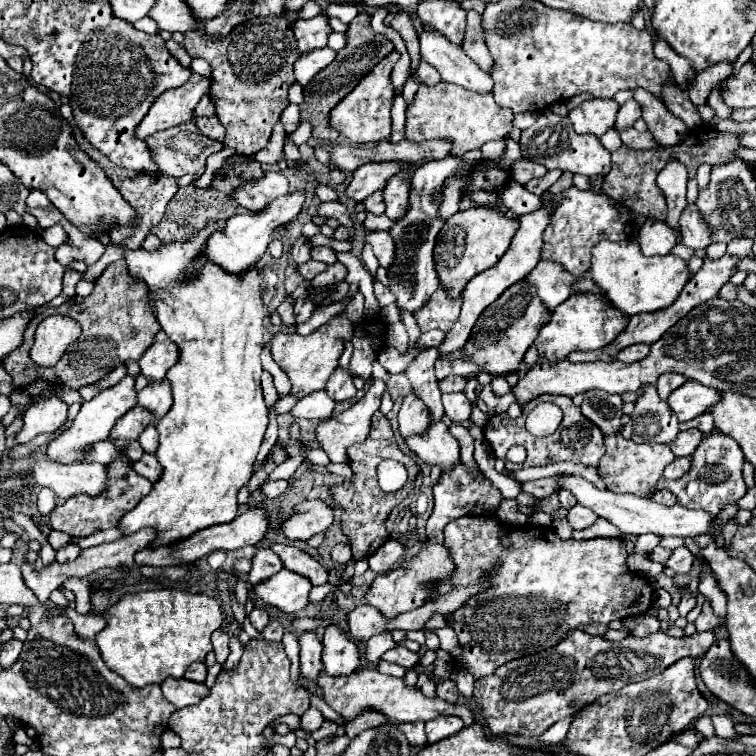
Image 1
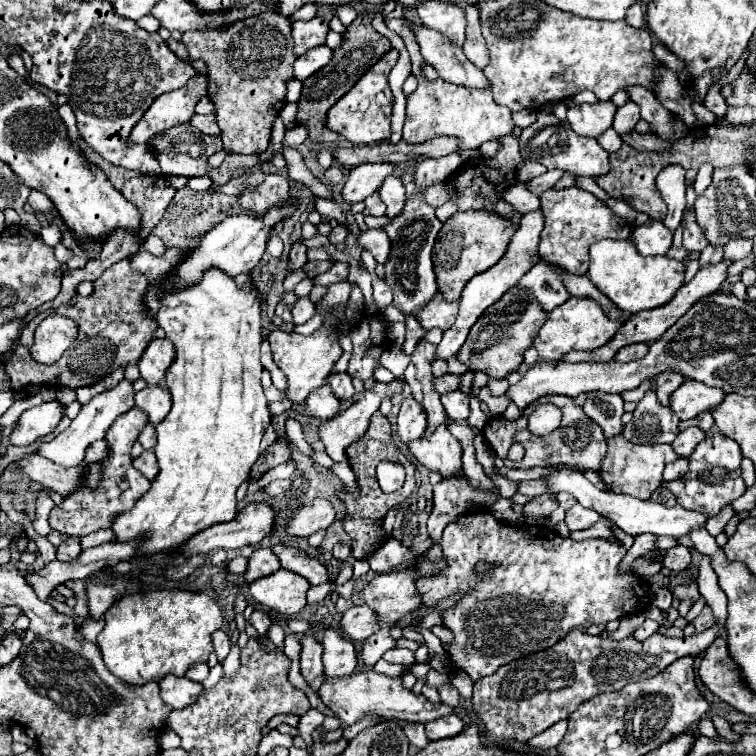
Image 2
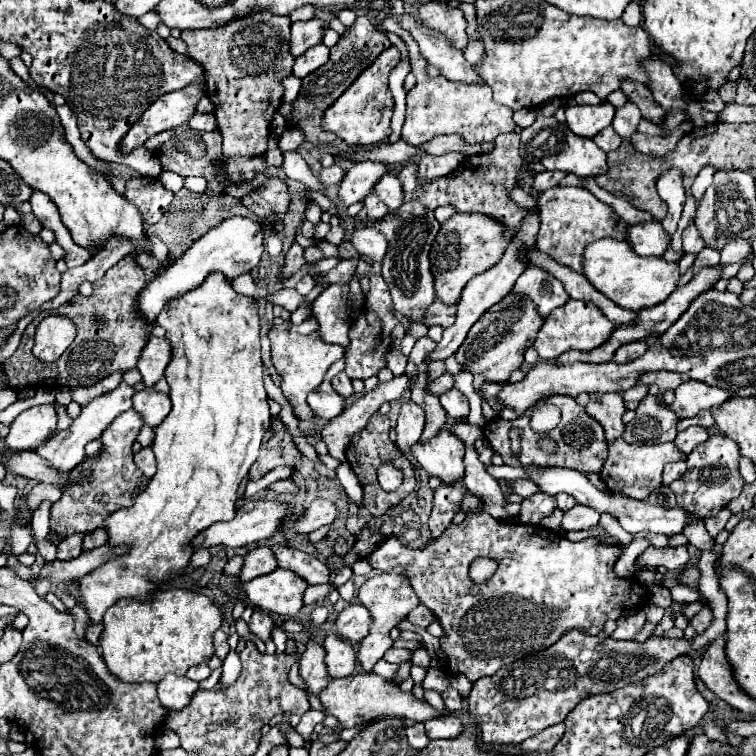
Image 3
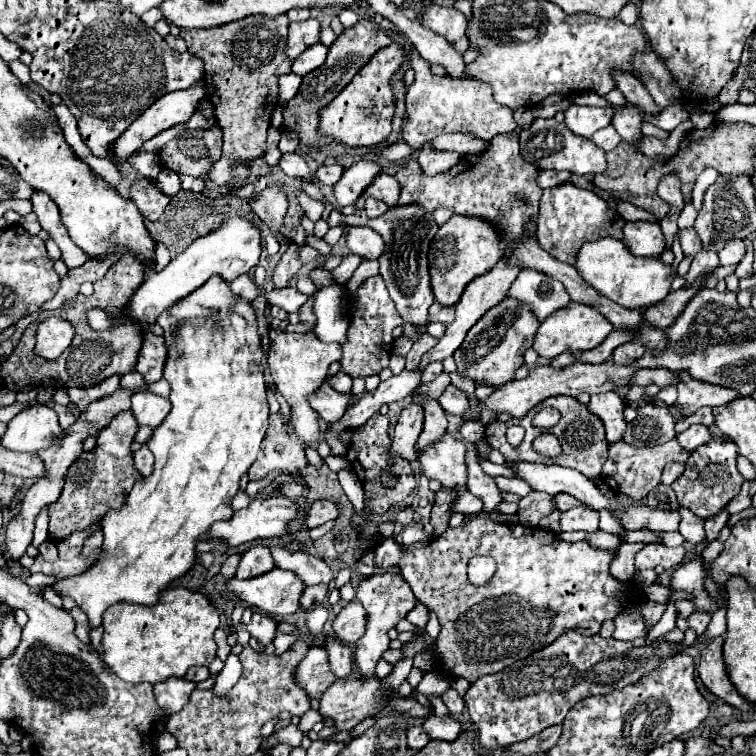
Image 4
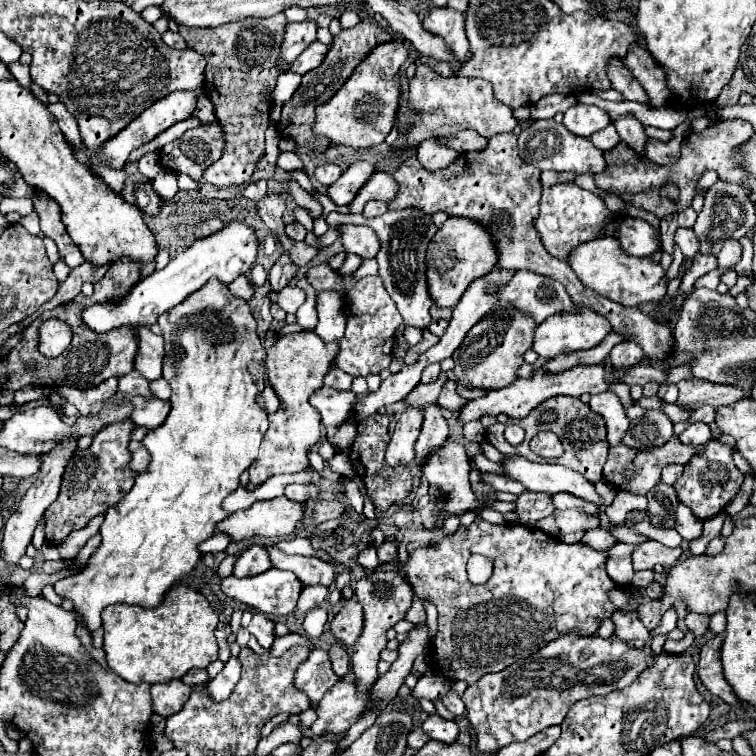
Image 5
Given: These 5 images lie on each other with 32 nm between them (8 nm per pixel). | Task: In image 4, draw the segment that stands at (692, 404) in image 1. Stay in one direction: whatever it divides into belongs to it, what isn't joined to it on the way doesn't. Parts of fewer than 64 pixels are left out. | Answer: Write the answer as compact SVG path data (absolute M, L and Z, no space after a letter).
M688 380L688 382L680 382L676 386L678 398L674 402L674 408L682 414L682 416L692 416L696 410L704 408L704 406L722 406L732 402L734 398L738 398L740 394L736 390L730 388L718 388L712 384L702 384L700 380Z

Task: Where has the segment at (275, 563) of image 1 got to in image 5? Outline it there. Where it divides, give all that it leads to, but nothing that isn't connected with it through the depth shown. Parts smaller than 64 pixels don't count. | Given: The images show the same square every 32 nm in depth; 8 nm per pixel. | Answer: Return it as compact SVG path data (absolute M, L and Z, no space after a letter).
M250 546L250 550L244 550L238 554L236 566L234 566L234 576L236 578L248 578L248 576L258 576L266 570L272 568L272 562L268 560L268 552L262 546Z

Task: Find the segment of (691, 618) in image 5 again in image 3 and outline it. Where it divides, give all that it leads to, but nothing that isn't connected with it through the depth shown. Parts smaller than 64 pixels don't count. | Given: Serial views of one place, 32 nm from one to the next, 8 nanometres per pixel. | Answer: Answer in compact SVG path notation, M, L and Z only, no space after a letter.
M704 606L702 612L696 614L696 616L690 620L690 624L696 628L698 634L702 634L702 632L712 624L712 610L710 610L708 606Z

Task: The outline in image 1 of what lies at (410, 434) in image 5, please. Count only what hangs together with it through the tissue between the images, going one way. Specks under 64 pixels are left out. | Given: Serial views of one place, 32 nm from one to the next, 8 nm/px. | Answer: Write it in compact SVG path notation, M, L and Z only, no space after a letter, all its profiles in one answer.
M410 392L404 398L404 404L398 412L398 424L400 424L400 434L402 436L410 436L410 434L420 434L428 428L430 424L430 412L426 408L426 404L414 394Z

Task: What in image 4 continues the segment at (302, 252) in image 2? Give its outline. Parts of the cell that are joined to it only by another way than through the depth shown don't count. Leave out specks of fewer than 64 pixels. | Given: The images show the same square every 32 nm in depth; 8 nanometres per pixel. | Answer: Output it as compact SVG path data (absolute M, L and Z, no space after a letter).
M298 244L288 246L288 250L284 252L282 260L278 262L278 266L276 266L276 270L274 270L274 284L276 284L276 286L286 286L286 282L288 282L290 278L294 278L296 272L300 270L302 262L300 262L300 258L298 258L298 252L300 252L300 246L298 246Z

